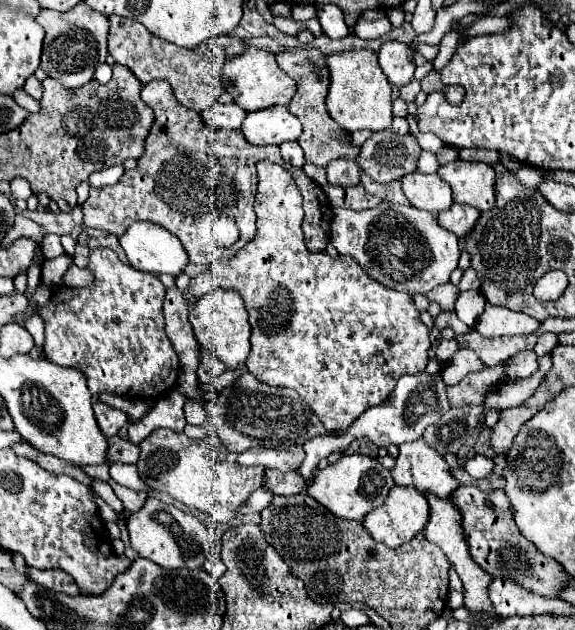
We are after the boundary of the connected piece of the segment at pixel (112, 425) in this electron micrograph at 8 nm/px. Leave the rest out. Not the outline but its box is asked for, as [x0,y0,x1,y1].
[93,401,129,437]

